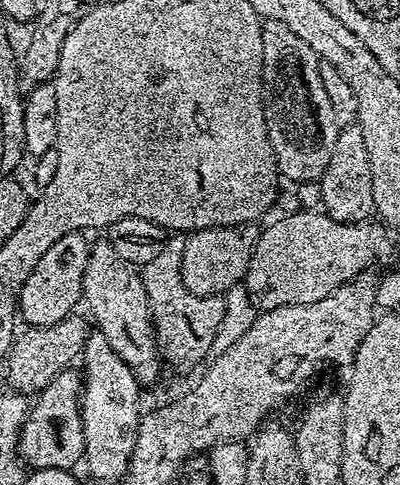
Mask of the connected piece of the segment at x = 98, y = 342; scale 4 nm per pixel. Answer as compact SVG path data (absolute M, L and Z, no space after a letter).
M101 335L87 336L85 338L84 366L84 384L82 387L82 396L80 404L82 406L82 415L87 430L94 431L94 428L102 421L102 441L106 445L114 445L122 437L123 454L129 455L134 450L133 428L126 429L126 421L137 422L140 417L140 410L134 404L138 401L138 392L140 386L138 380L134 378L133 371L127 367L124 362L112 351L109 345Z

